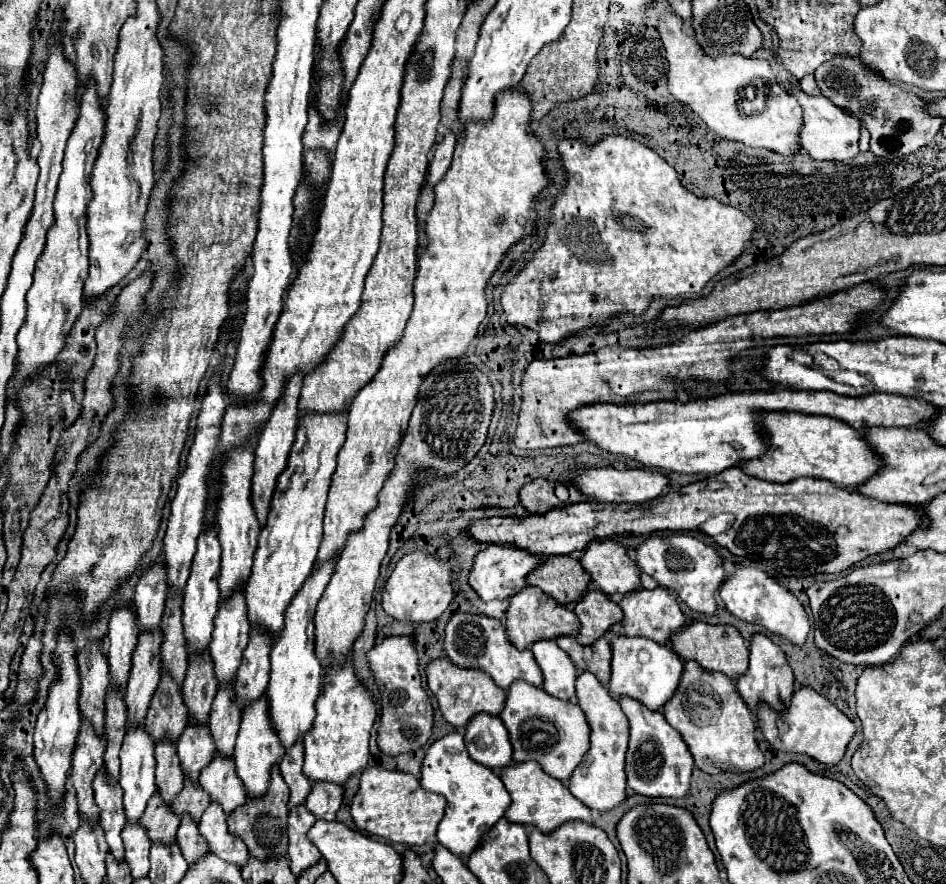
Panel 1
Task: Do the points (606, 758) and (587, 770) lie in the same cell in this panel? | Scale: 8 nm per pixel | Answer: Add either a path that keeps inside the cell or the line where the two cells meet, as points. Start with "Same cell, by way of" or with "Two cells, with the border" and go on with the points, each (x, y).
Same cell, by way of (598, 769)

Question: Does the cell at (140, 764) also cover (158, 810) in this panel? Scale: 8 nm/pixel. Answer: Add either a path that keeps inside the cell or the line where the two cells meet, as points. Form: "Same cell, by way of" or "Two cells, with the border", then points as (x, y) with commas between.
Two cells, with the border (139, 823), (139, 820), (141, 819), (141, 816), (143, 816), (145, 808), (147, 808), (147, 804), (151, 801), (151, 798), (156, 793), (158, 793)

